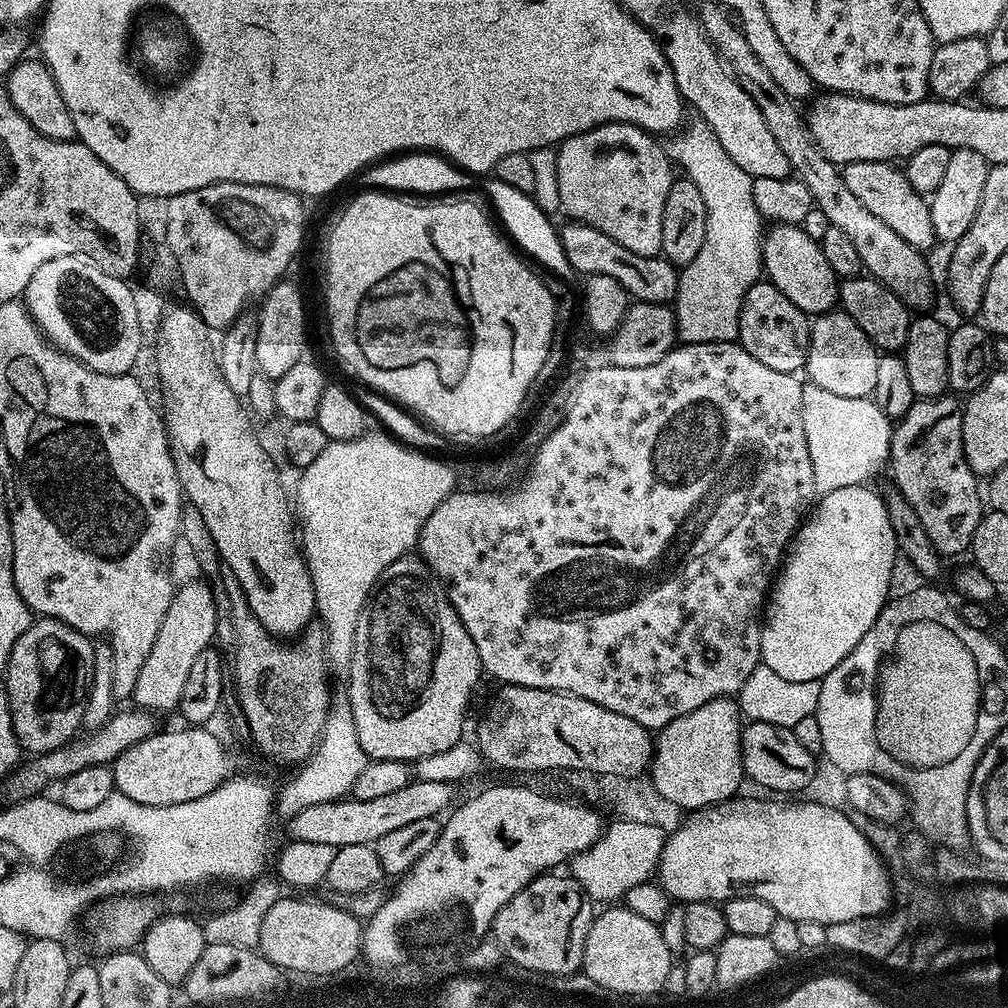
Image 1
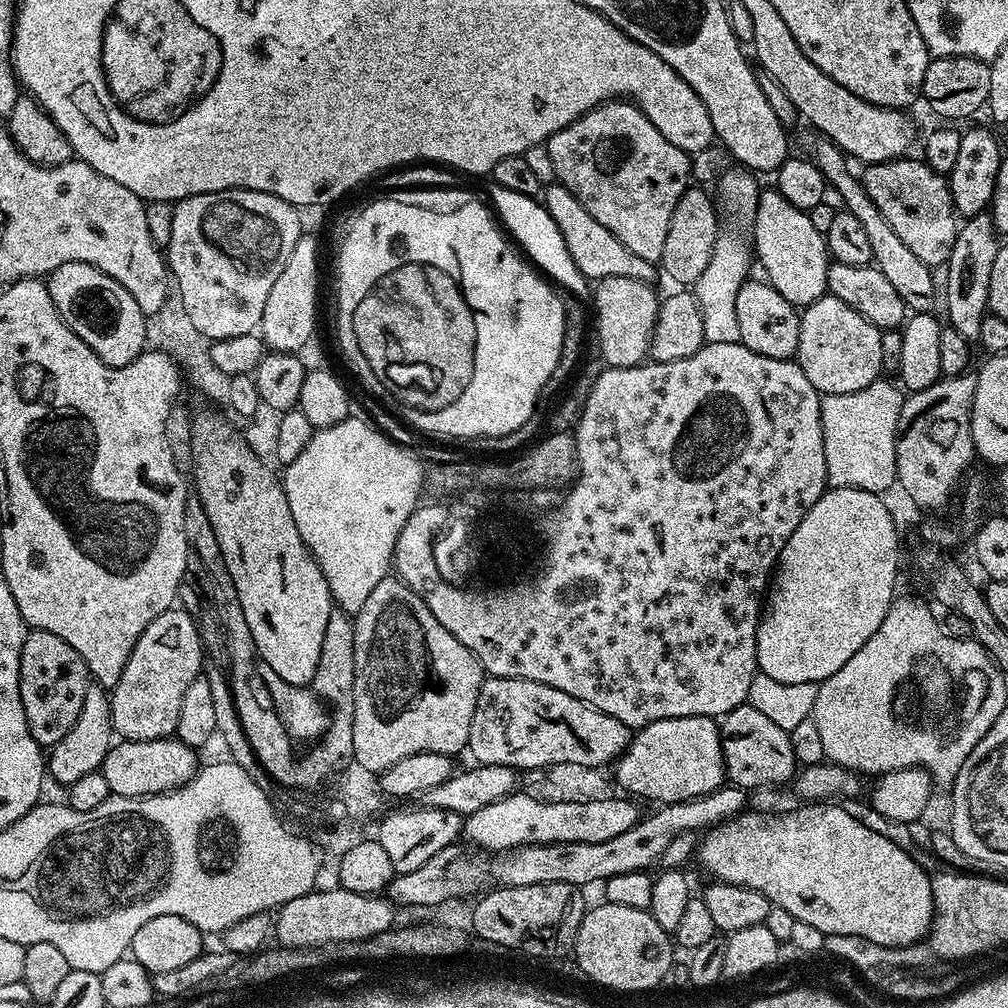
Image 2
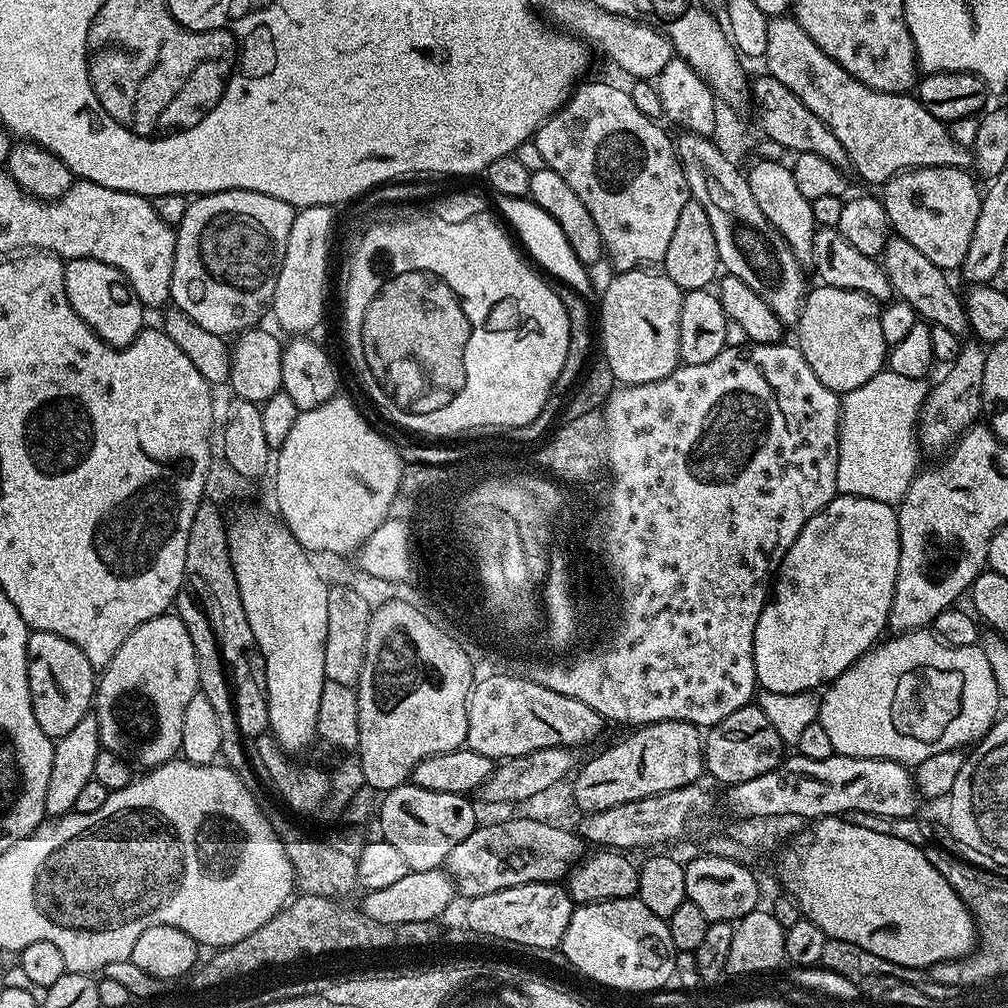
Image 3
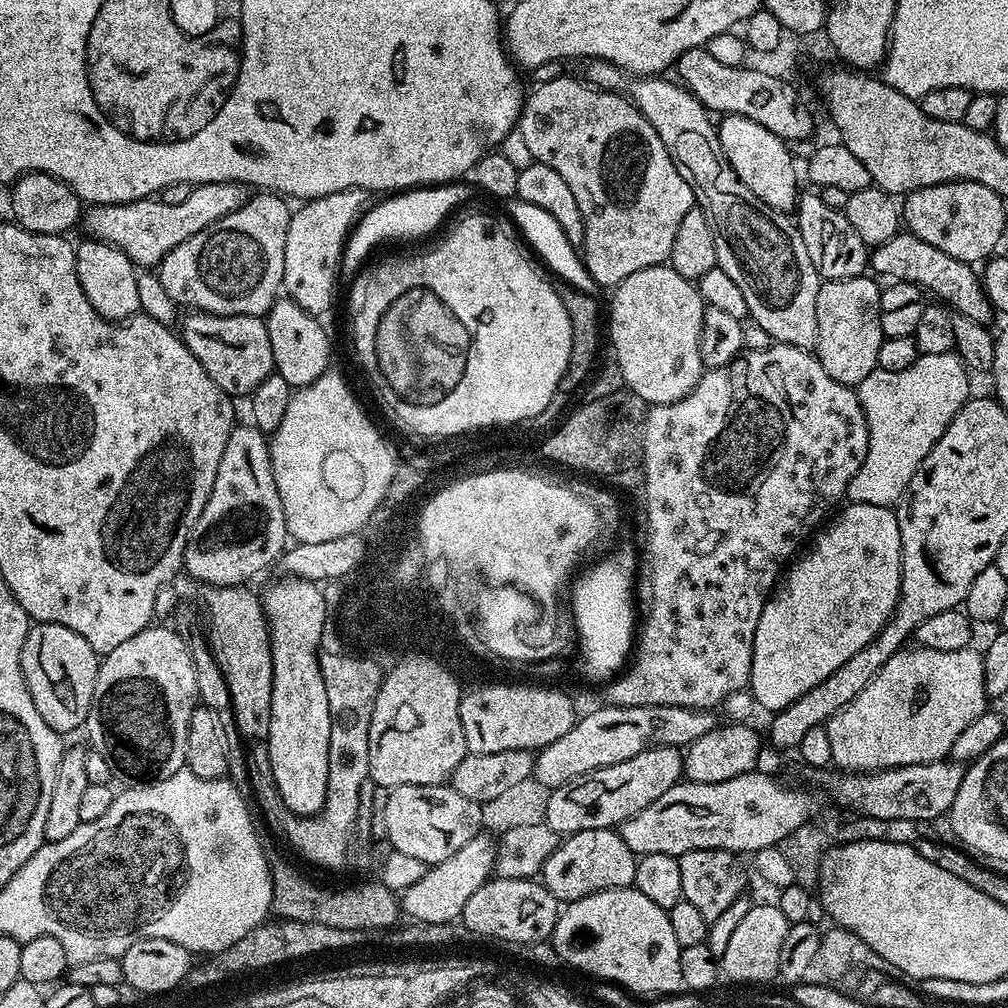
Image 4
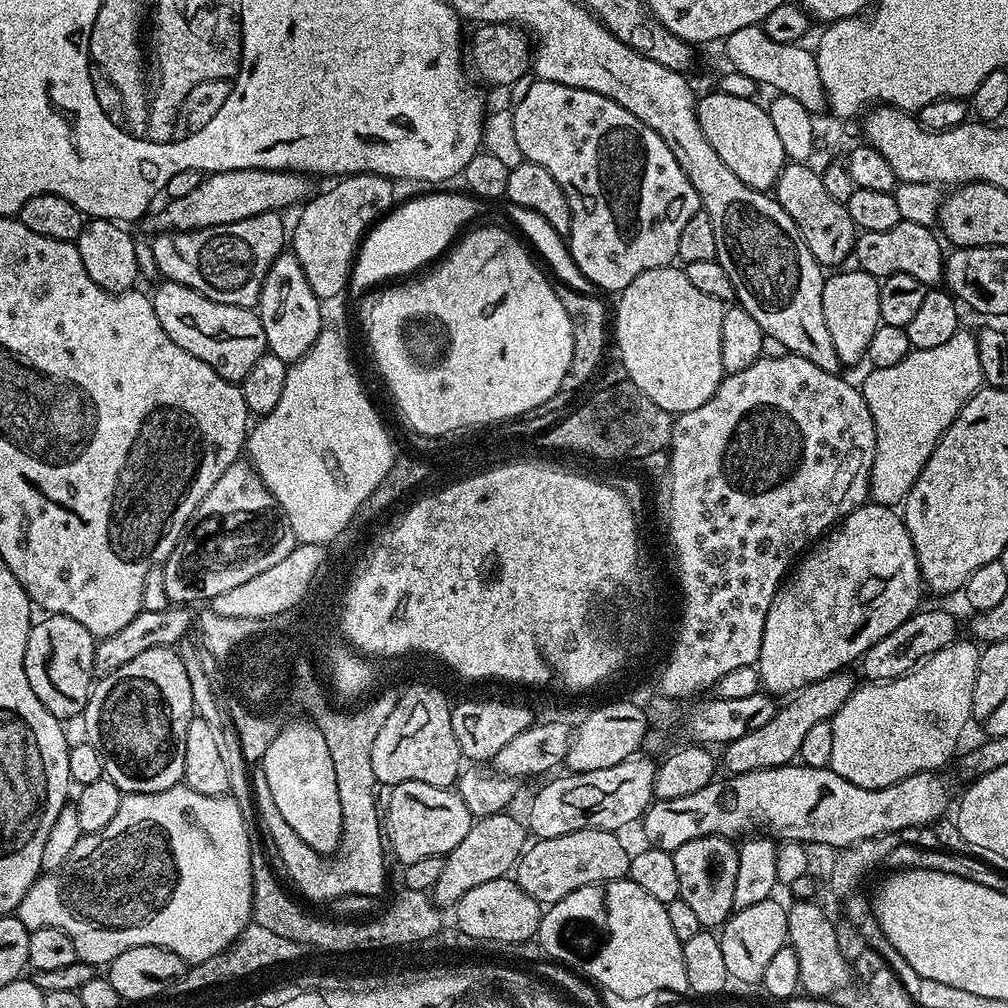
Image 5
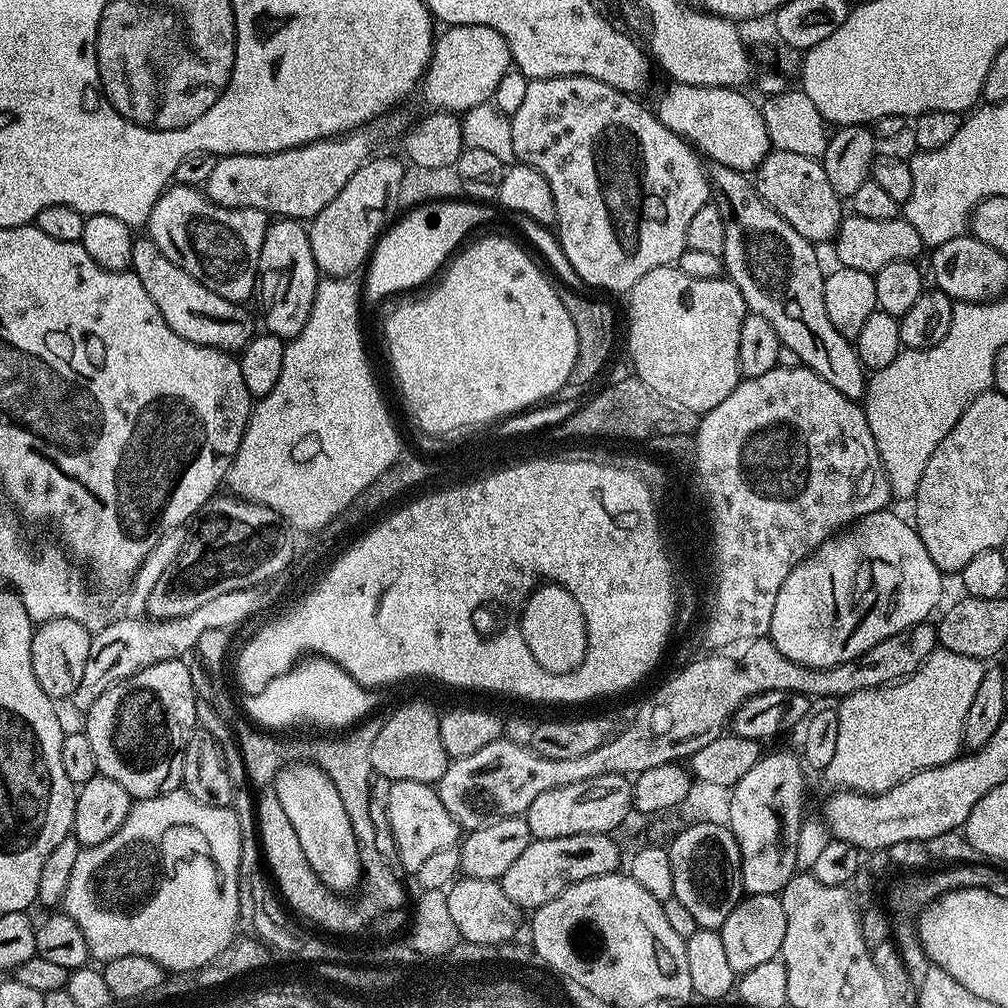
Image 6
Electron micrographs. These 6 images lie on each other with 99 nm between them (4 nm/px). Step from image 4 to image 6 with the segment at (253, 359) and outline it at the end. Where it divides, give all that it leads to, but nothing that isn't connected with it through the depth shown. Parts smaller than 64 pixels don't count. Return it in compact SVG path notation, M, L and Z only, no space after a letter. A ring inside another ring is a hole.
M144 234L142 238L132 241L132 263L131 271L135 272L138 282L146 294L150 294L154 306L158 306L158 314L186 342L194 342L211 348L221 348L224 352L239 353L248 344L254 335L252 320L243 312L241 305L235 300L222 298L222 294L214 294L198 278L190 278L186 270L174 266L162 250L154 243L151 236Z

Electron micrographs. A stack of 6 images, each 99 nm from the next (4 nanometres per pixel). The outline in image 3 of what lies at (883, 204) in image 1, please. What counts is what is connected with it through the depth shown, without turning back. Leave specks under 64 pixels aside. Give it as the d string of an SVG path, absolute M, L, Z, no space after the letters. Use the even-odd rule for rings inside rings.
M951 166L910 168L890 177L882 185L882 199L891 231L910 242L914 250L922 250L934 266L959 269L966 258L980 212L982 192L976 189L975 179L968 168Z

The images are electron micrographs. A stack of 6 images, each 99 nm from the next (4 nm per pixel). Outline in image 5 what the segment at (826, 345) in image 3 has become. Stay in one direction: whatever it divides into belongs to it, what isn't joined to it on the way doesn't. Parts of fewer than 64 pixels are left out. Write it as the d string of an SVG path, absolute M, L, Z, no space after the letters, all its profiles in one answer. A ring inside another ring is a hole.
M844 270L833 271L822 286L822 315L826 318L826 330L830 330L830 339L834 342L834 354L838 354L841 365L848 366L867 357L870 338L874 338L874 330L878 330L880 325L880 280L859 270L840 271Z

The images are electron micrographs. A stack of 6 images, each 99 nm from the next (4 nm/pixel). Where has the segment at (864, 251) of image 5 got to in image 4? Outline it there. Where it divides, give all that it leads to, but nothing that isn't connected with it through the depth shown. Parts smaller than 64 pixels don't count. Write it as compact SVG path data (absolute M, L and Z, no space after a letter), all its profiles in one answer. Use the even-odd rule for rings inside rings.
M902 230L897 236L890 238L890 242L875 245L870 252L870 268L877 277L888 276L884 278L919 284L925 293L932 295L933 292L936 295L933 297L947 305L953 313L979 324L993 323L994 309L984 292L977 269L966 262L958 262L958 258L950 258L950 254L938 250L938 246L930 246L930 242L922 242L922 238L918 238L913 232Z

